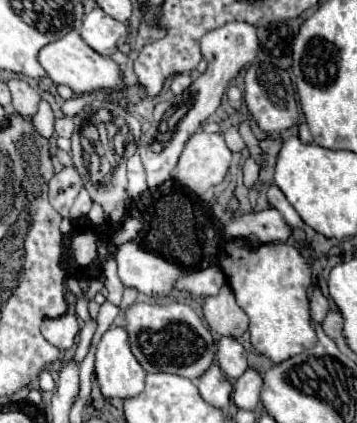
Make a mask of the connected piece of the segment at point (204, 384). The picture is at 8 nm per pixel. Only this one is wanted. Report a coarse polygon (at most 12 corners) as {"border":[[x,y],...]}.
{"border":[[212,365],[198,377],[202,399],[214,407],[230,401],[232,383]]}

